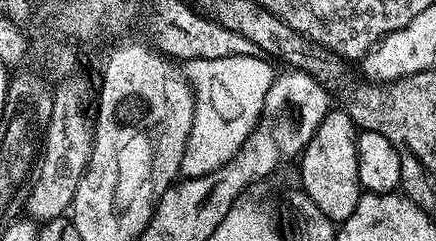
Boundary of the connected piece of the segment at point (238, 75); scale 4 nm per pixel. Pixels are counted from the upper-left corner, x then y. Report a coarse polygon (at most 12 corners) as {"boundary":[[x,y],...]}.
{"boundary":[[265,57],[192,60],[182,174],[236,156],[276,70]]}

